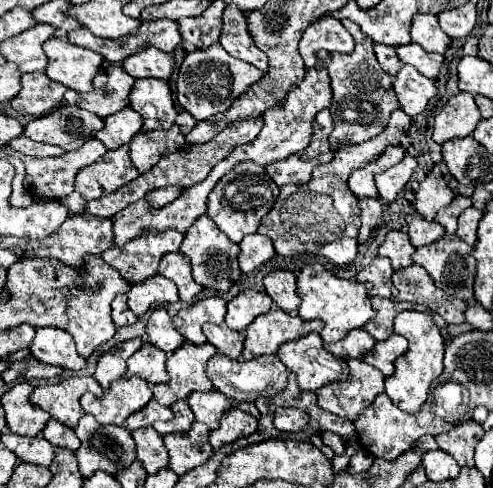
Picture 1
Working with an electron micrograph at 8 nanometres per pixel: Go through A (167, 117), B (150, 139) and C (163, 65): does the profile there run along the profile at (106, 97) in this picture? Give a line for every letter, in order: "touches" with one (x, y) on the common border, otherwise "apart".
A: touches (129, 92)
B: apart
C: touches (127, 72)

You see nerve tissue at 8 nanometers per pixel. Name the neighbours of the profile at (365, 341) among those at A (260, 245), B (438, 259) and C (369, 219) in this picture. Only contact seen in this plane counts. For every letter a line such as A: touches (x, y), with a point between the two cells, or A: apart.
A: apart
B: apart
C: apart

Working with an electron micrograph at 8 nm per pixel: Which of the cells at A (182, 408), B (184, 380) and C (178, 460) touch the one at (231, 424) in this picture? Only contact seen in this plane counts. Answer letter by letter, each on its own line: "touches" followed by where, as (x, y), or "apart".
A: apart
B: apart
C: touches (209, 440)

